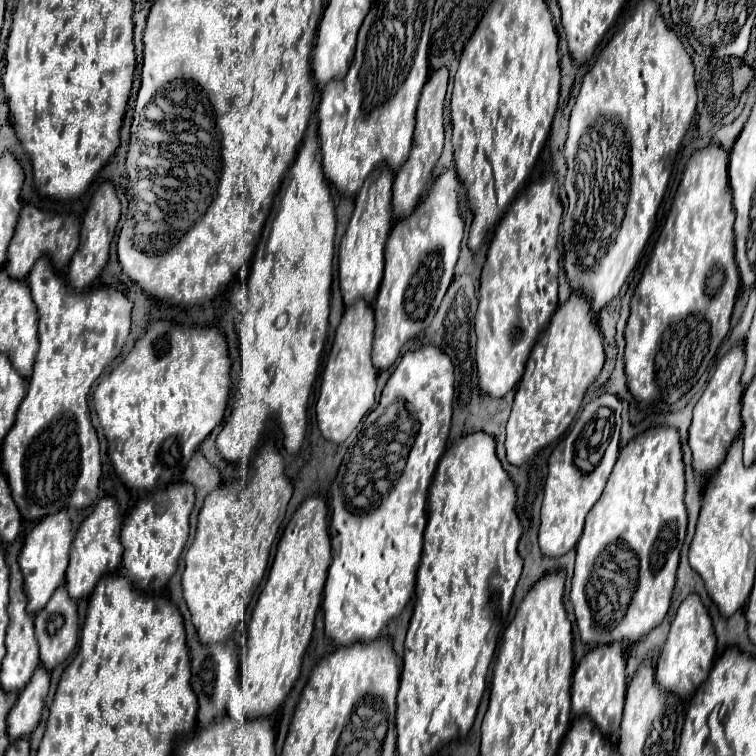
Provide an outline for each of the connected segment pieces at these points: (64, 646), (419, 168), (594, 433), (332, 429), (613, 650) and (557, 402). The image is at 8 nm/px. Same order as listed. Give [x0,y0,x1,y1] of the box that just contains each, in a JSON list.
[[34,584,78,670],[392,68,448,216],[538,394,622,556],[316,302,378,444],[572,642,626,738],[506,292,602,464]]

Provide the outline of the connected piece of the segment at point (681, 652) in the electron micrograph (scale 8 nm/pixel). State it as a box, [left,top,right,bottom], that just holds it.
[656,594,716,698]

